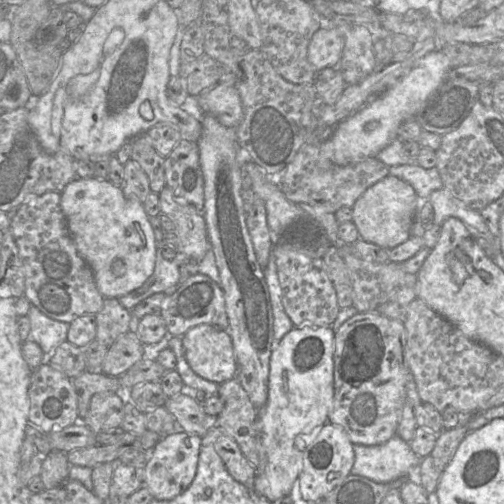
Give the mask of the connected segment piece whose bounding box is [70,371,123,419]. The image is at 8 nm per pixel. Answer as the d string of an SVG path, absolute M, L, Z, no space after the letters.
M85 371L77 377L71 377L71 383L77 394L78 414L83 419L88 411L93 395L102 392L123 394L118 377Z

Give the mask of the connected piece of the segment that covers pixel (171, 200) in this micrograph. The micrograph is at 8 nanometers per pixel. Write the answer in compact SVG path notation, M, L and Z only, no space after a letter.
M168 186L159 193L159 207L160 212L168 215L174 223L178 252L186 254L199 263L209 246L203 214L193 205L176 196Z

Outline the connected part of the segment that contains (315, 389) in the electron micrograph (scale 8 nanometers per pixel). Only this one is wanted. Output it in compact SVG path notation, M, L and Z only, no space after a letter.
M297 326L293 327L280 340L273 349L270 356L269 363L269 377L268 377L268 395L265 405L258 410L259 433L261 443L265 449L266 466L261 474L257 474L254 481L254 491L269 500L270 502L281 502L283 498L288 497L294 490L299 475L303 469L303 455L307 446L314 440L318 430L328 422L329 412L332 407L334 398L333 385L333 352L334 352L334 331L331 327L317 327L317 326Z

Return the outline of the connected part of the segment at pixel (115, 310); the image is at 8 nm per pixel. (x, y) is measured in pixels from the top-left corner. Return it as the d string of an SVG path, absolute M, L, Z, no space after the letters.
M104 298L102 309L96 316L96 339L109 347L128 331L137 333L138 318L132 315L117 298Z

